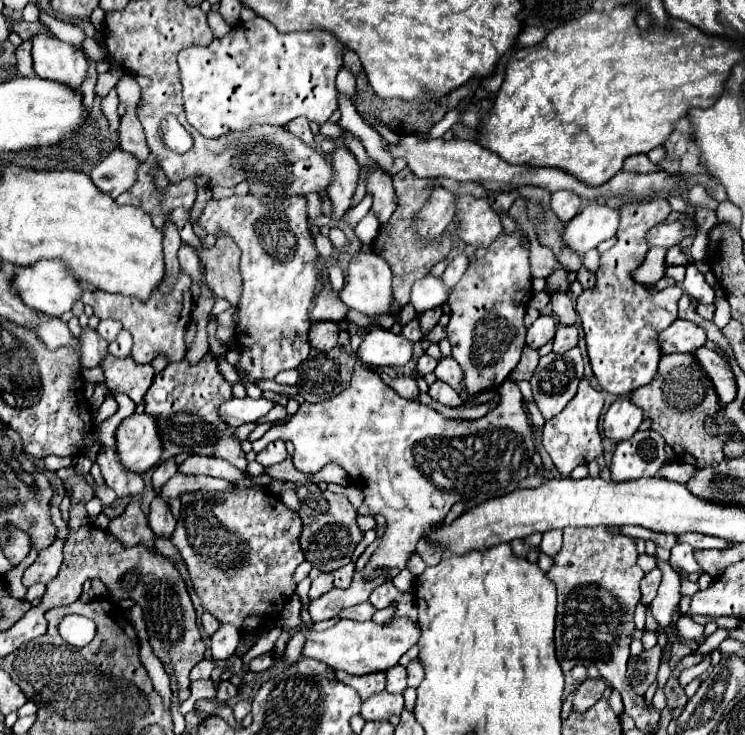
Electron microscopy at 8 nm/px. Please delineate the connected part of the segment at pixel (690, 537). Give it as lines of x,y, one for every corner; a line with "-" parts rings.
682,533
678,535
678,543
690,543
694,549
728,549
728,541
720,541
718,537
708,537
702,533

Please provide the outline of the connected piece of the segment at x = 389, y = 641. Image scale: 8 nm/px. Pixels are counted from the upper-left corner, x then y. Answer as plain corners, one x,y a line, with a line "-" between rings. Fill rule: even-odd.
340,619
334,627
326,631
308,631
302,645
302,655
326,663
336,671
346,671
350,675
366,675
374,671
386,671
398,665
398,659
418,643
420,627
410,619
394,619
390,625
376,625
374,621
352,621

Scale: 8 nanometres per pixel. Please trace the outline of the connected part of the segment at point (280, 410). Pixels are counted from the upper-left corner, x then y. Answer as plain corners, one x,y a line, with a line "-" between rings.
277,405
273,407
268,414
264,415
264,417
260,417
256,423
267,423
273,422
276,420
284,419
287,416
286,408
282,405

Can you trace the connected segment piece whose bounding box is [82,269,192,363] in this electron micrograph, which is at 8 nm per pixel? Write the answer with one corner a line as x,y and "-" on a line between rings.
180,269
178,279
170,293
162,293
158,287
152,291
148,301
140,301
138,297
128,297
122,293
106,293
100,289
86,289
82,293
82,301
94,309
94,315
100,319
116,319
122,327
132,335
132,357
140,363
150,363
154,357
164,355
168,363
178,363
184,359
186,343
184,333
186,325
192,319
192,295
190,295
190,277

